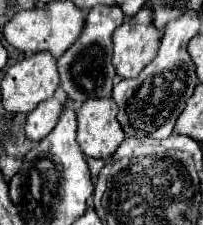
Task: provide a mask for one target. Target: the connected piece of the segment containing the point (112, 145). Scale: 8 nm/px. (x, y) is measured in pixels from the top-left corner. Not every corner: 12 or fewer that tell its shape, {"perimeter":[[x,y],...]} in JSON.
{"perimeter":[[113,98],[77,114],[77,144],[107,160],[123,142]]}

